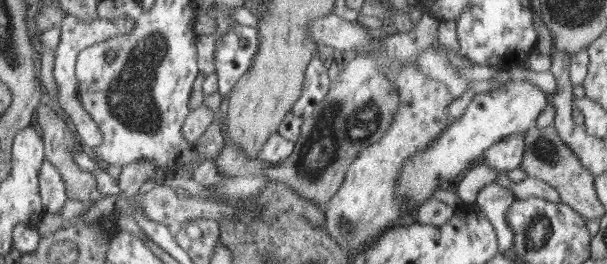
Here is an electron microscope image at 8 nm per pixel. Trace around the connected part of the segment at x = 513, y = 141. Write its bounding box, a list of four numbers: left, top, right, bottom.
[481,132,527,172]

